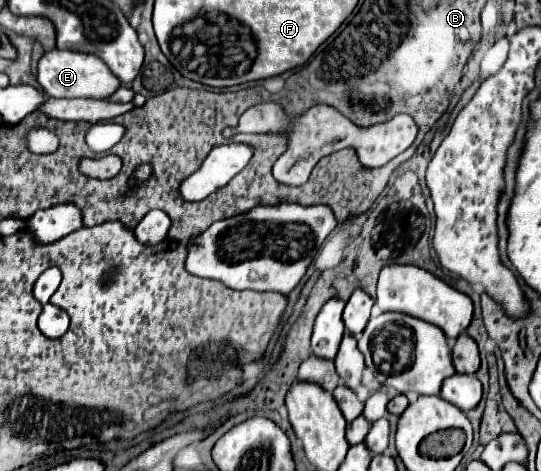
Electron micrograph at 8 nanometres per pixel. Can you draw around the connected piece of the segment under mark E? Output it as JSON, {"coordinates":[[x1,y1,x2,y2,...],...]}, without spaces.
{"coordinates":[[71,50,45,52,37,66,37,82,41,84,43,92,53,98,99,98,101,100,113,94,121,86,103,60,95,58,93,54,71,52]]}

